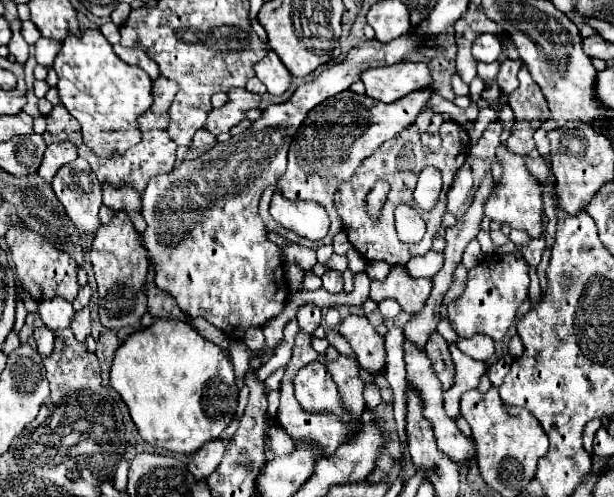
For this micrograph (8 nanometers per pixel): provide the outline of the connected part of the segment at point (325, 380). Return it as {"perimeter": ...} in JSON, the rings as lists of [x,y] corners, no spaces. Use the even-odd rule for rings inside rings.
{"perimeter":[[[311,362],[303,366],[295,376],[295,398],[307,412],[317,414],[335,414],[345,426],[351,428],[351,436],[355,438],[361,432],[363,422],[355,420],[341,402],[339,390],[321,362]]]}

